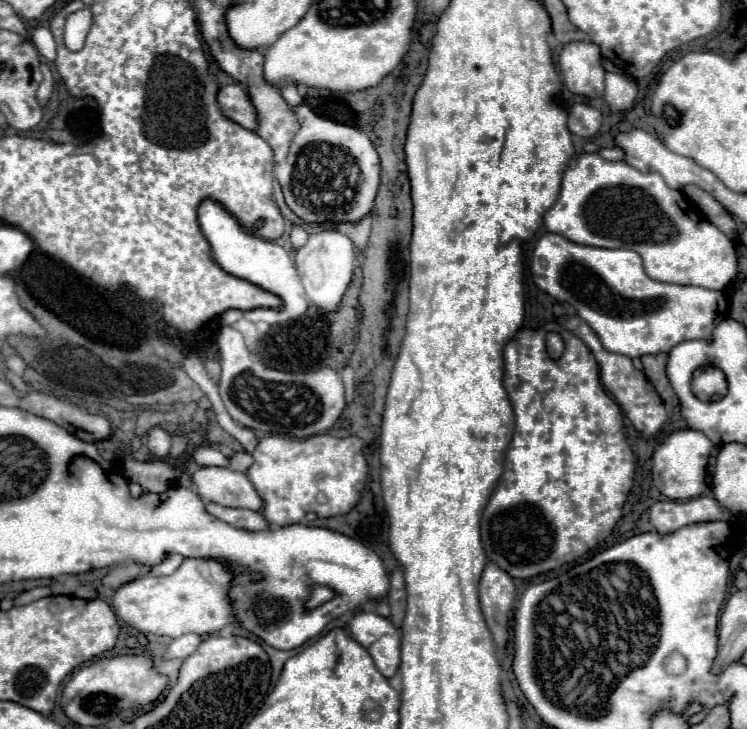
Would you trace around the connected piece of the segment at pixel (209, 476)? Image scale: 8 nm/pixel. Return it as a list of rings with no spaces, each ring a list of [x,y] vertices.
[[[203,467],[195,471],[193,483],[203,501],[213,501],[223,507],[261,511],[261,497],[245,473],[237,473],[229,467]]]

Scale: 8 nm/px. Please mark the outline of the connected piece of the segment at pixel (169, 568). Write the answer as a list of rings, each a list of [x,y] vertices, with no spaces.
[[[167,555],[167,557],[157,565],[157,567],[151,569],[151,573],[157,575],[157,577],[159,577],[159,575],[171,575],[179,565],[181,565],[179,555]]]

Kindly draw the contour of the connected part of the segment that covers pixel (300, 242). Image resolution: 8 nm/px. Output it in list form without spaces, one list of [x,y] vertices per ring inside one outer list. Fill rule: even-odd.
[[[293,225],[293,229],[291,229],[291,243],[293,243],[293,247],[295,247],[295,249],[303,247],[305,241],[307,241],[307,235],[309,235],[309,233],[307,233],[301,225]]]

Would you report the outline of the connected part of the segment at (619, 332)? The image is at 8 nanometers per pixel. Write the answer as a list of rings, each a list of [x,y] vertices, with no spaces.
[[[545,233],[531,259],[531,275],[535,285],[555,297],[561,303],[569,303],[577,309],[579,317],[583,317],[591,329],[599,335],[603,347],[607,351],[625,355],[629,359],[643,357],[643,355],[657,355],[669,353],[677,343],[689,339],[709,339],[711,329],[727,317],[729,301],[723,291],[711,291],[703,287],[691,285],[671,285],[659,283],[645,275],[641,257],[629,249],[599,249],[573,243],[561,235]]]

